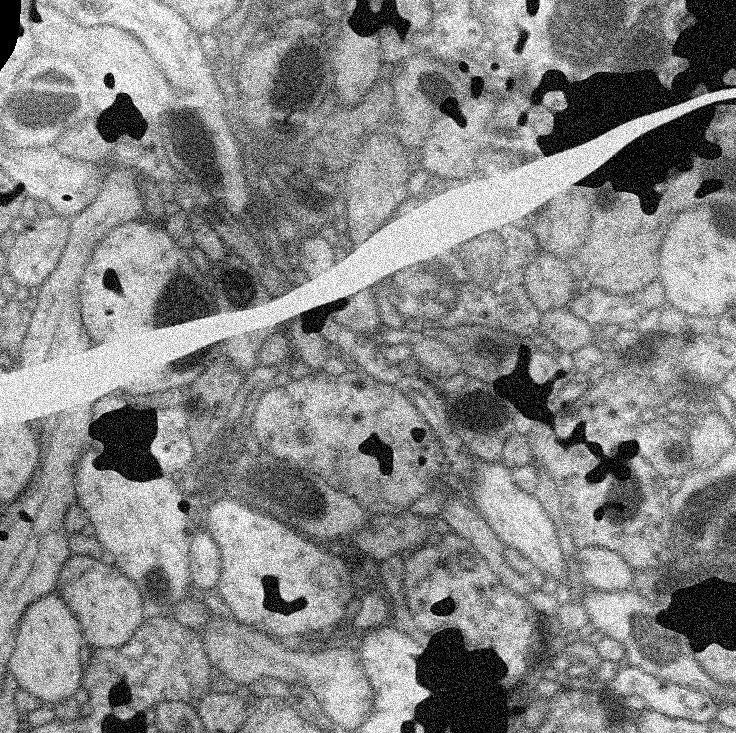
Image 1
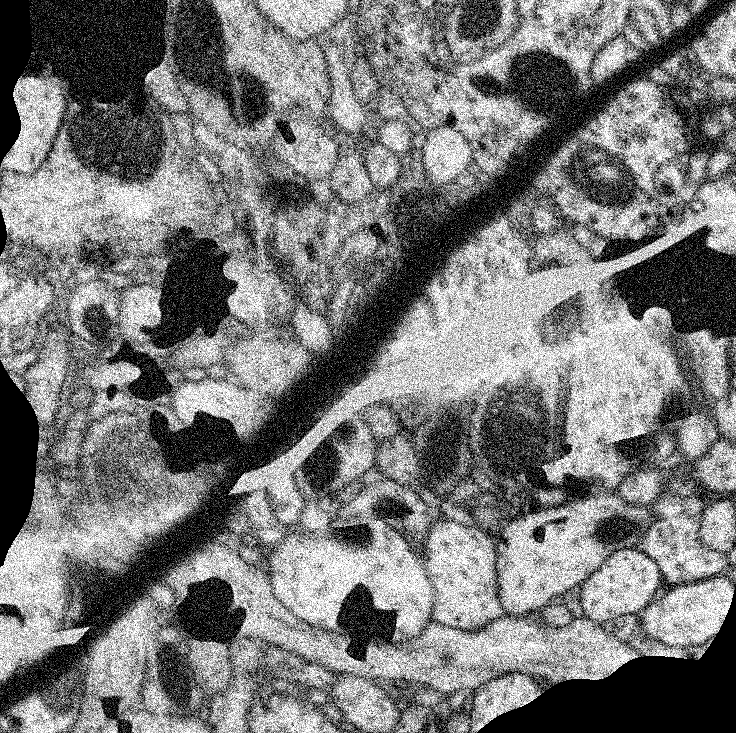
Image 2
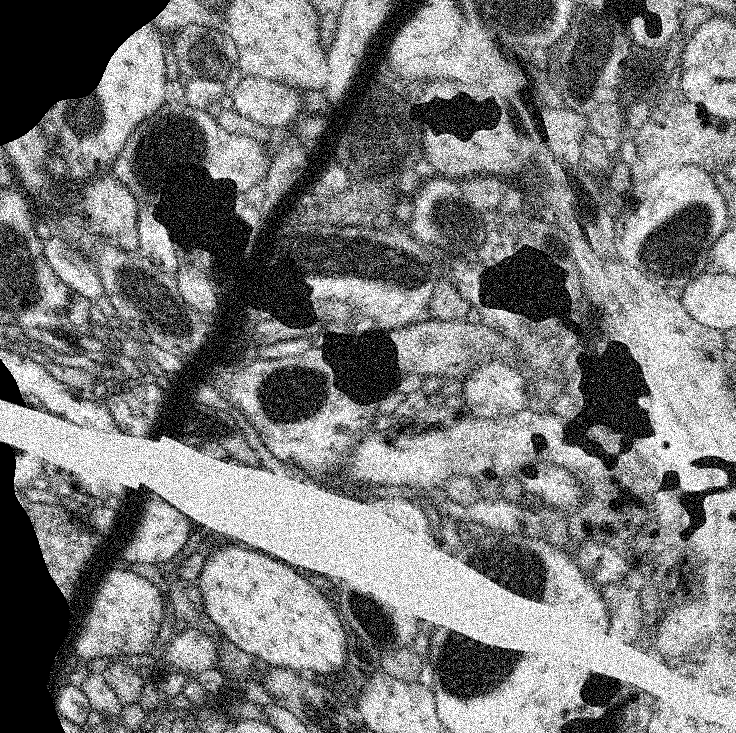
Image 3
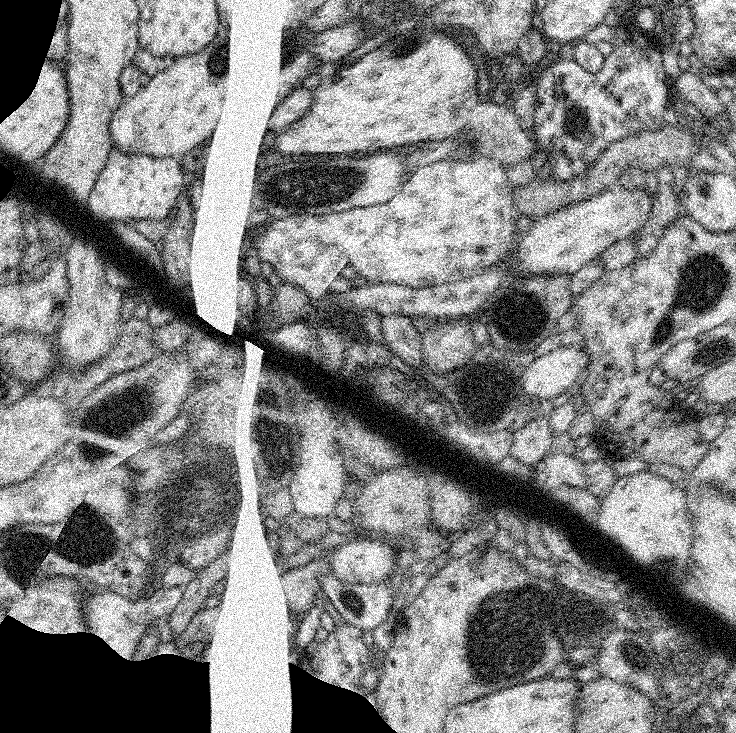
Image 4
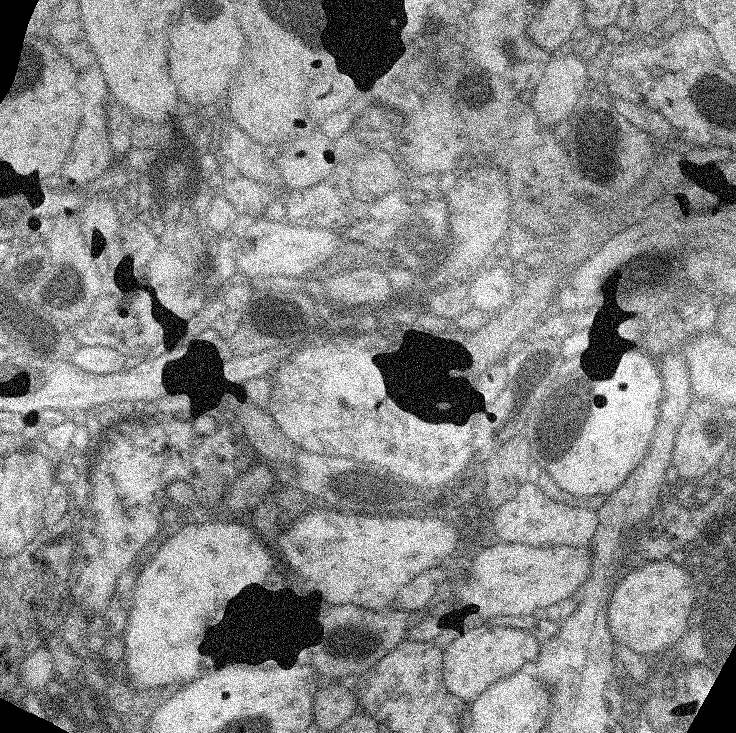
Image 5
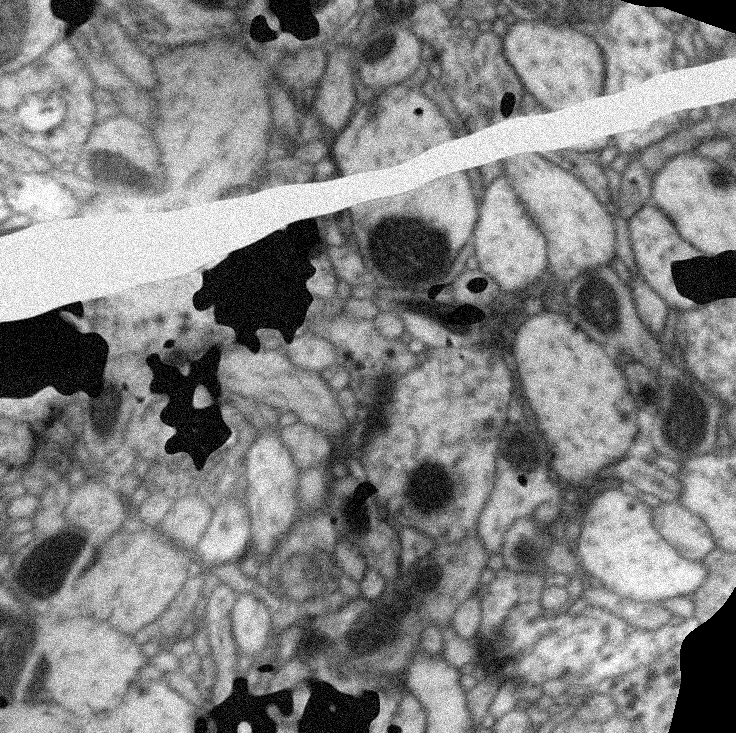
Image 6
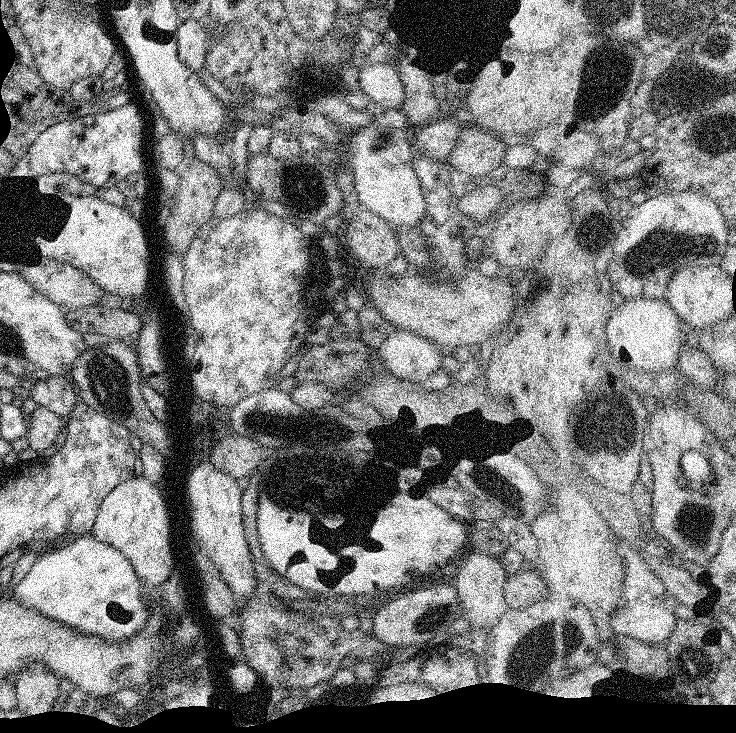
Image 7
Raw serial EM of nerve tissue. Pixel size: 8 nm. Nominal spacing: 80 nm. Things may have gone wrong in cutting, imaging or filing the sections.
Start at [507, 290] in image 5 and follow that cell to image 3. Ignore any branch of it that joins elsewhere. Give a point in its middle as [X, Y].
[496, 388]

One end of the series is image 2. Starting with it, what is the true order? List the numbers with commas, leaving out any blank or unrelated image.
2, 4, 1, 5, 7, 6, 3

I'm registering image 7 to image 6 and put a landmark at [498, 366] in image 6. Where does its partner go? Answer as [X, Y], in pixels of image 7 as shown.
[200, 388]

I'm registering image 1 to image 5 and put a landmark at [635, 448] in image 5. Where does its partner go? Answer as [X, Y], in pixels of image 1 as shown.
[93, 282]

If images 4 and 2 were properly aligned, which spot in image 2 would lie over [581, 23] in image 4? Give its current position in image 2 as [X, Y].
[698, 205]

